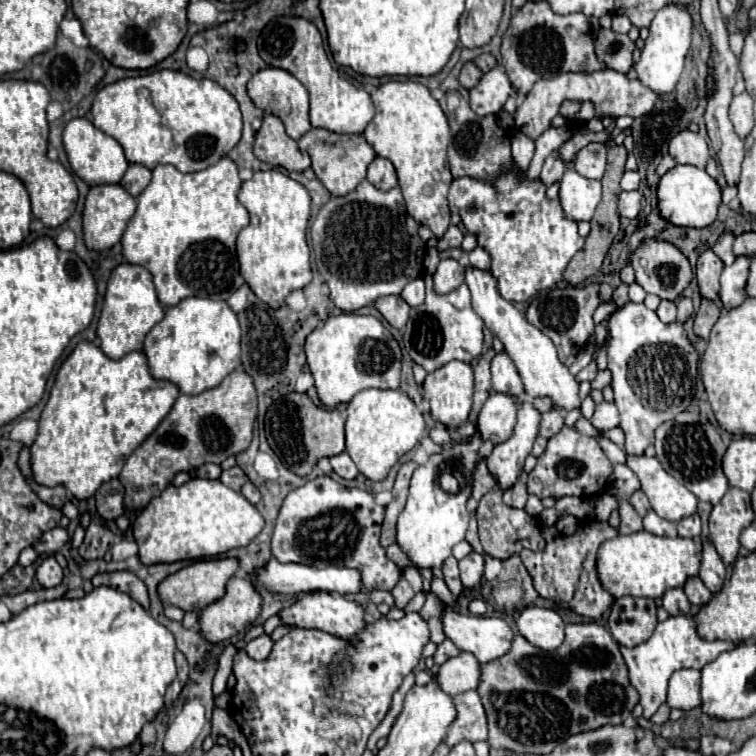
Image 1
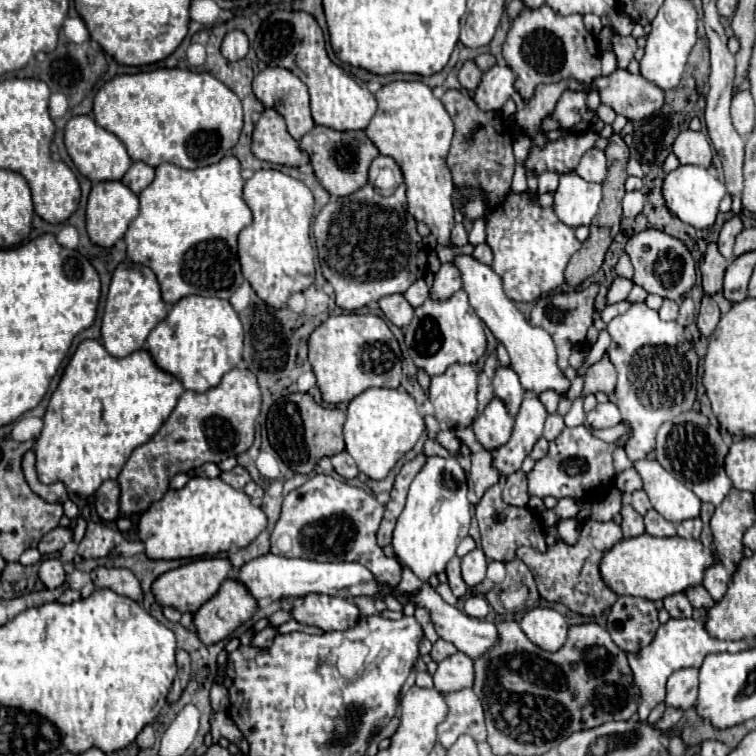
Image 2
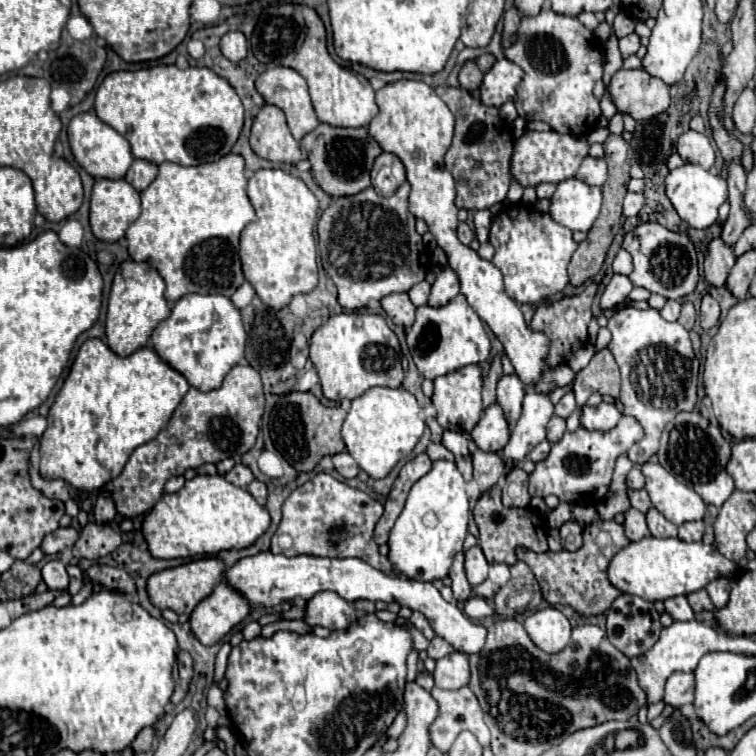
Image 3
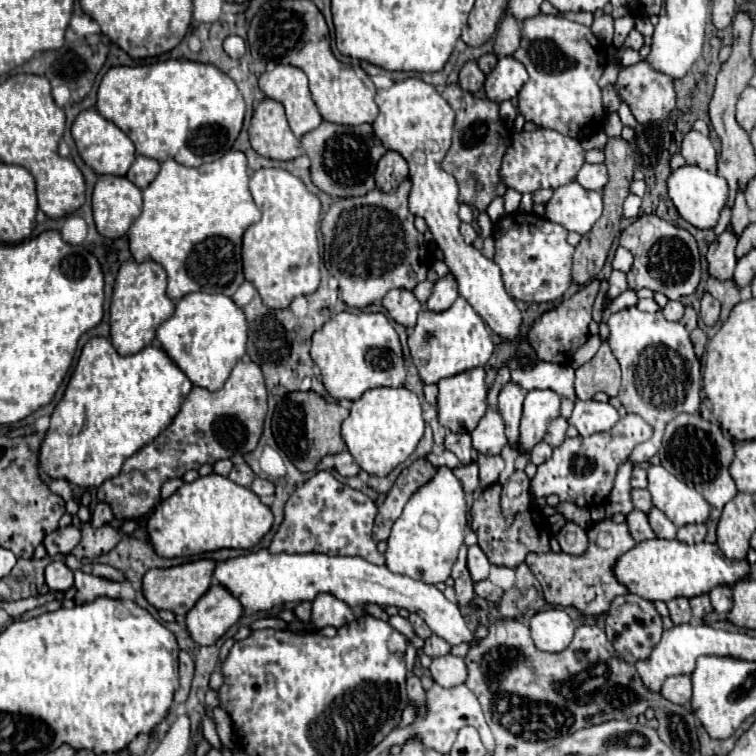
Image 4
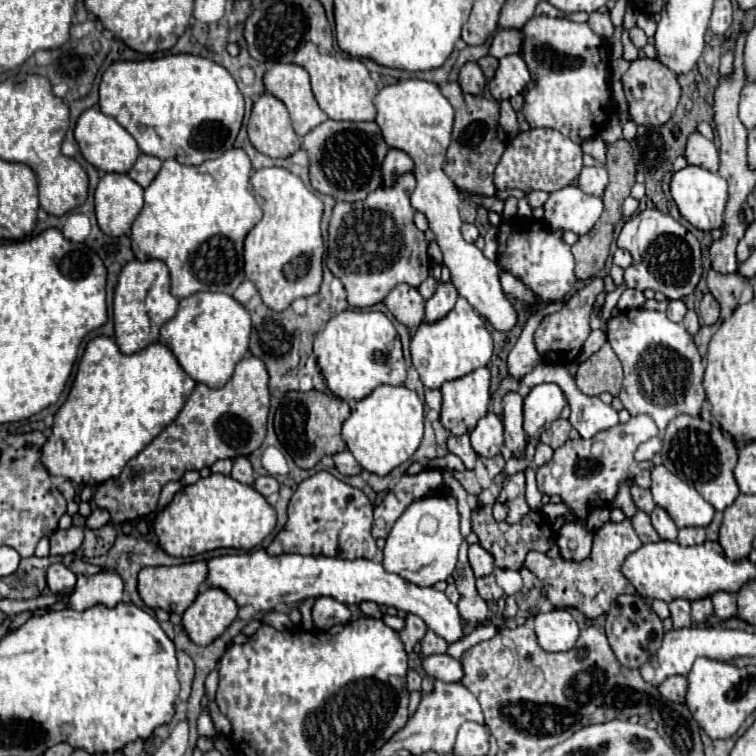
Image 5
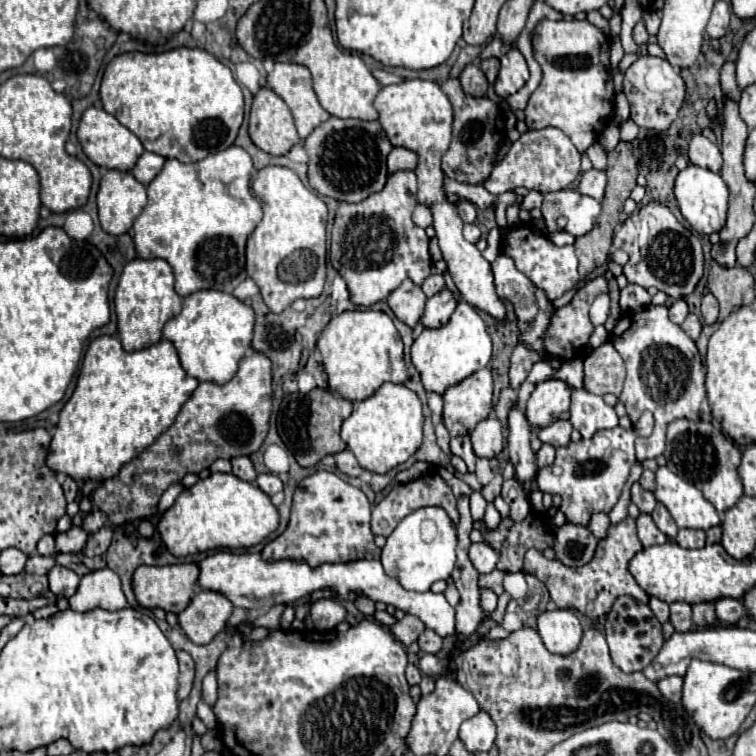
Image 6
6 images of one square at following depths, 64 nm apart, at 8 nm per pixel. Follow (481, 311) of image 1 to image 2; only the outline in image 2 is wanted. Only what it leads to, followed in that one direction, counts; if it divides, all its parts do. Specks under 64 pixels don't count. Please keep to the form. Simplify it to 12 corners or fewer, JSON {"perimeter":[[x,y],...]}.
{"perimeter":[[462,254],[470,306],[524,390],[566,394],[550,334],[526,322],[488,264]]}

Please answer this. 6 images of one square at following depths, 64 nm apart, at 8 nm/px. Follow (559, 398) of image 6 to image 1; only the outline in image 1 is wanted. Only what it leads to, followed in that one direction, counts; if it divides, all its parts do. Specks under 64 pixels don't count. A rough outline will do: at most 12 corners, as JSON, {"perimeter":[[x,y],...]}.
{"perimeter":[[522,402],[512,436],[488,470],[502,490],[522,472],[540,432],[540,410]]}

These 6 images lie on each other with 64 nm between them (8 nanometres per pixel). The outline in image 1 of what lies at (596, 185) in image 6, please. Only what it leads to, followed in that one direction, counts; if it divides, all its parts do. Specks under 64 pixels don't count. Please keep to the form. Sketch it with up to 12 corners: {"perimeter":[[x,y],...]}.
{"perimeter":[[590,144],[576,156],[574,168],[590,180],[606,170],[604,144]]}

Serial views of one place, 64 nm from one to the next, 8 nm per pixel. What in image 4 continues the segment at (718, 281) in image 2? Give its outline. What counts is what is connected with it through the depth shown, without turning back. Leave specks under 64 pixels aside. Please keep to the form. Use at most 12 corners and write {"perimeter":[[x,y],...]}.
{"perimeter":[[728,226],[708,248],[708,272],[718,280],[736,268],[738,236]]}

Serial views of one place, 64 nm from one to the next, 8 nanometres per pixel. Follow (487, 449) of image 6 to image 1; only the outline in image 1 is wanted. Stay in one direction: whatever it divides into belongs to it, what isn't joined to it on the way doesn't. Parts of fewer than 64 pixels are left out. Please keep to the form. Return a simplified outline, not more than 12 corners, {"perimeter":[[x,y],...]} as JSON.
{"perimeter":[[492,392],[476,420],[482,440],[506,442],[520,398]]}

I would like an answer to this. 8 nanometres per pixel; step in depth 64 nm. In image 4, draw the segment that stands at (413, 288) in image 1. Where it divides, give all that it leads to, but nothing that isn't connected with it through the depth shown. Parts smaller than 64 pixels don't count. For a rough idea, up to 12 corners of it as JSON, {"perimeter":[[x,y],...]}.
{"perimeter":[[424,280],[414,288],[416,298],[424,304],[432,294],[430,280]]}

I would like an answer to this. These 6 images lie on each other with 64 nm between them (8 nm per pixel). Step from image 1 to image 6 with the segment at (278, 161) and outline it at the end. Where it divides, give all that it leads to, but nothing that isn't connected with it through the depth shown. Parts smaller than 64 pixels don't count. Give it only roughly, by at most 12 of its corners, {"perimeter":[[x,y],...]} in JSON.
{"perimeter":[[266,86],[254,94],[250,138],[274,156],[298,142],[290,108]]}

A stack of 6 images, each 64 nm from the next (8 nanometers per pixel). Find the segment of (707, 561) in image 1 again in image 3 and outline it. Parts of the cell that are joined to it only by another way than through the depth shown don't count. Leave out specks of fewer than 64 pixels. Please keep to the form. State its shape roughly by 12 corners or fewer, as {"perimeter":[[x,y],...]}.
{"perimeter":[[716,578],[706,586],[716,610],[730,598],[730,580]]}

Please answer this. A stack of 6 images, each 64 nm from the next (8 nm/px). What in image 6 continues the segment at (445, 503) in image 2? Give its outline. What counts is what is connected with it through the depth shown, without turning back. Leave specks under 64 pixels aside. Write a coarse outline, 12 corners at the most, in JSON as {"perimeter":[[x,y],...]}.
{"perimeter":[[442,508],[408,514],[382,548],[406,590],[428,592],[456,564]]}

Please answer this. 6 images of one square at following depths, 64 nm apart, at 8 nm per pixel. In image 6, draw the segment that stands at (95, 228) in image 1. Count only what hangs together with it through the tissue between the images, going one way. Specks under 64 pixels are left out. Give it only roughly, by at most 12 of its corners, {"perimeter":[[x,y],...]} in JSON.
{"perimeter":[[108,170],[98,190],[102,230],[124,234],[146,206],[132,172]]}

